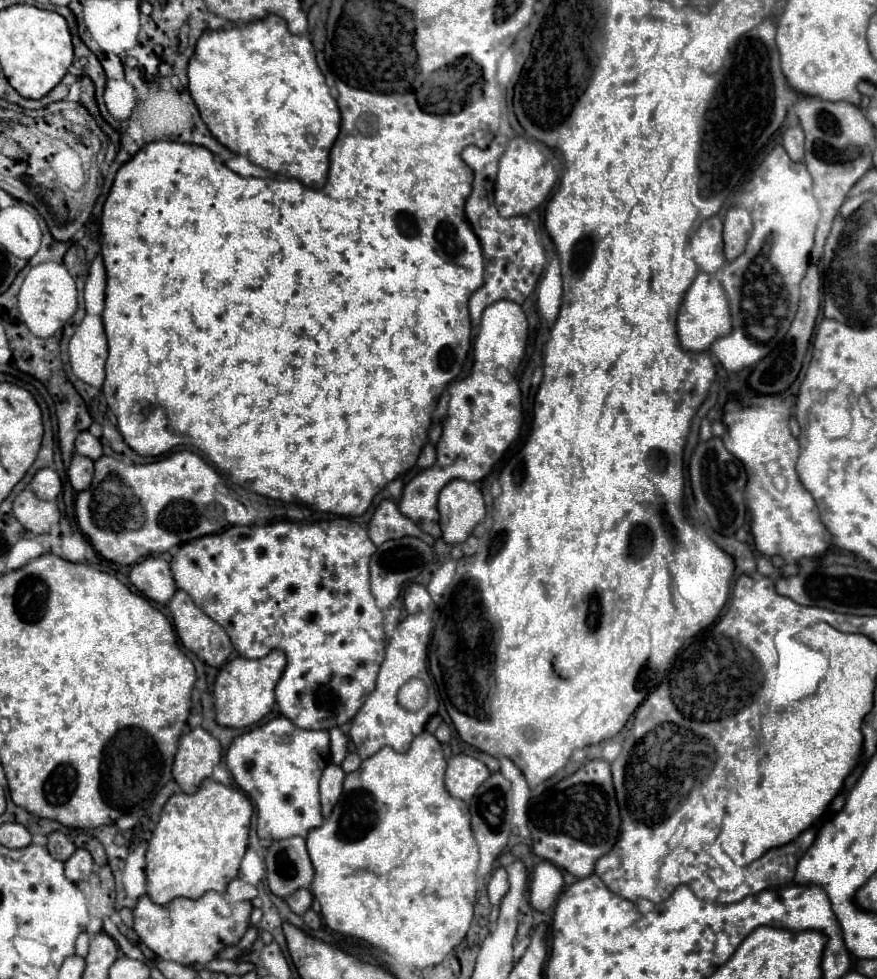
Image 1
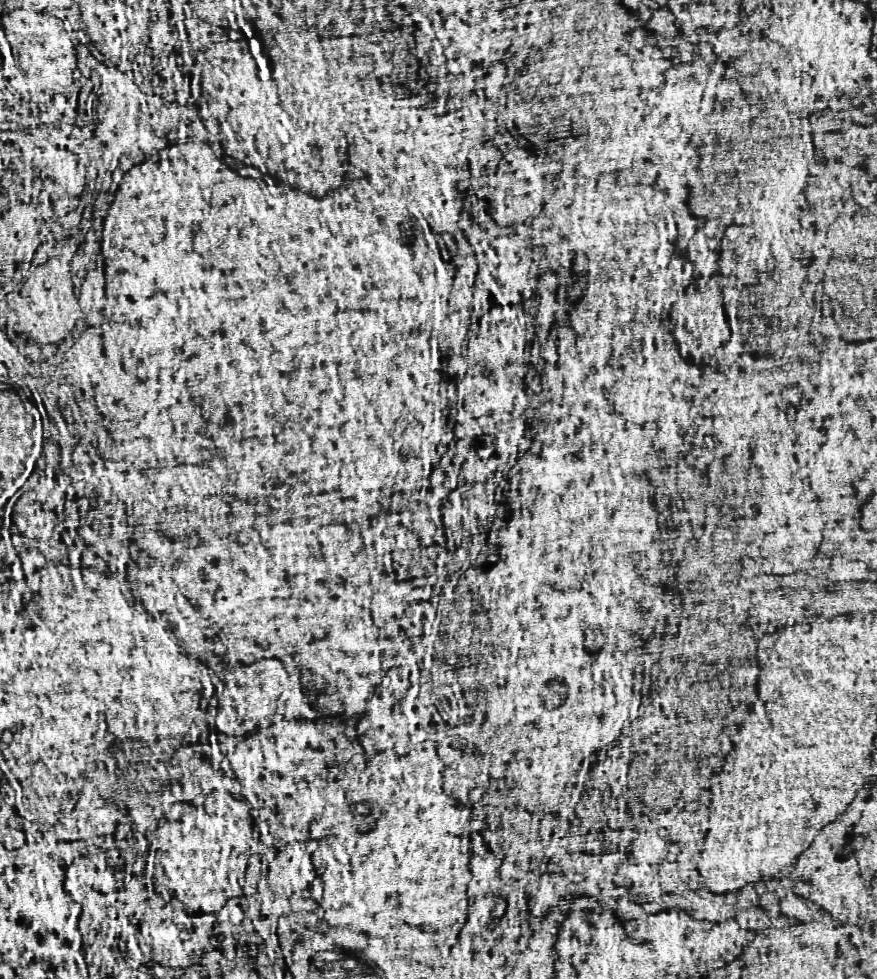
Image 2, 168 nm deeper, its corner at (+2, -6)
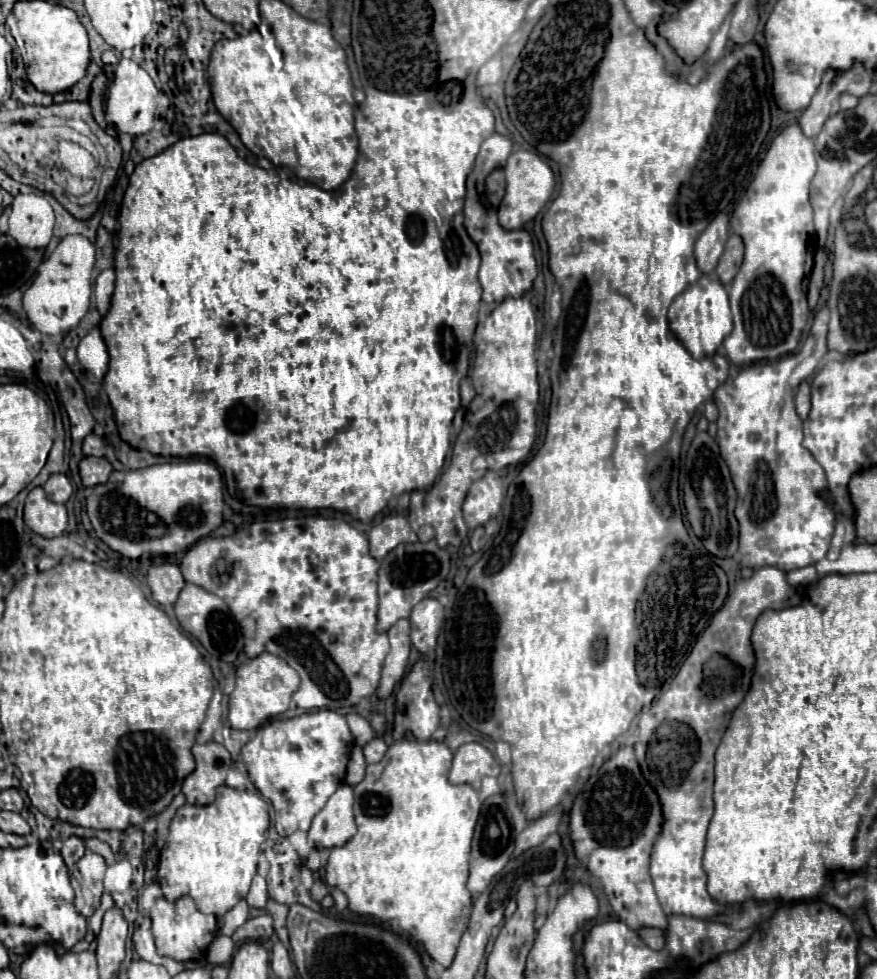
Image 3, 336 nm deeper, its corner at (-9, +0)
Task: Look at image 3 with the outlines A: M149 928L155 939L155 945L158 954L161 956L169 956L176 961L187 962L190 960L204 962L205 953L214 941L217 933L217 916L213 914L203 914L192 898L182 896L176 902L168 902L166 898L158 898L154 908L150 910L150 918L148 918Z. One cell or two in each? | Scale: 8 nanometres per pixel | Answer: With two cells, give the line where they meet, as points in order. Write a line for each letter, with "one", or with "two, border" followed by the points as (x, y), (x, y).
A: one

